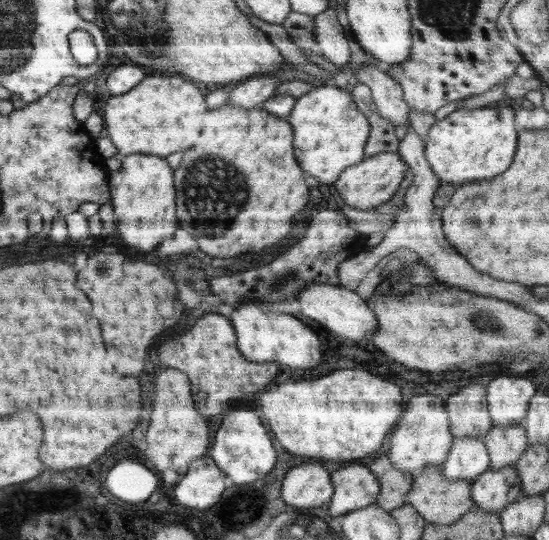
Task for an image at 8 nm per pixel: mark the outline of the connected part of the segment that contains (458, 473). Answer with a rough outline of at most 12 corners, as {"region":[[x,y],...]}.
{"region":[[454,438],[445,478],[470,483],[489,470],[481,438]]}

